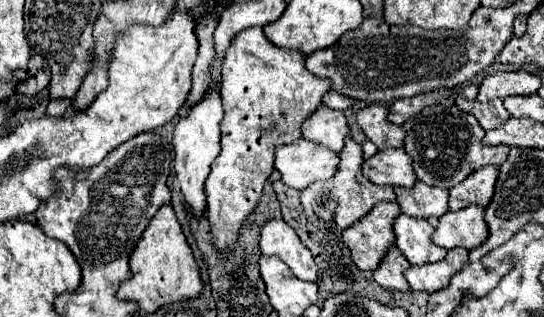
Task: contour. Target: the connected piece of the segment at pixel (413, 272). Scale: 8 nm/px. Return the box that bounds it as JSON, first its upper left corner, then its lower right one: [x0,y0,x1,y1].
[405,248,469,292]

